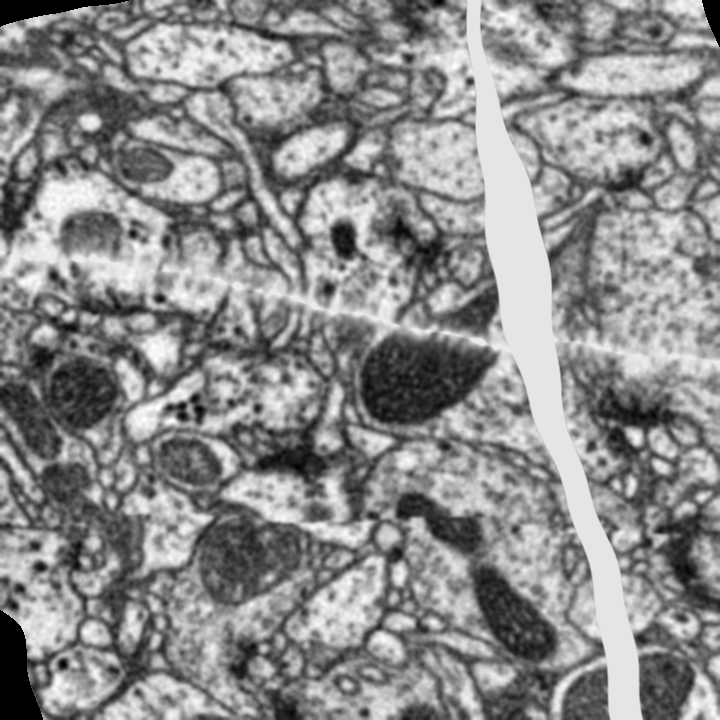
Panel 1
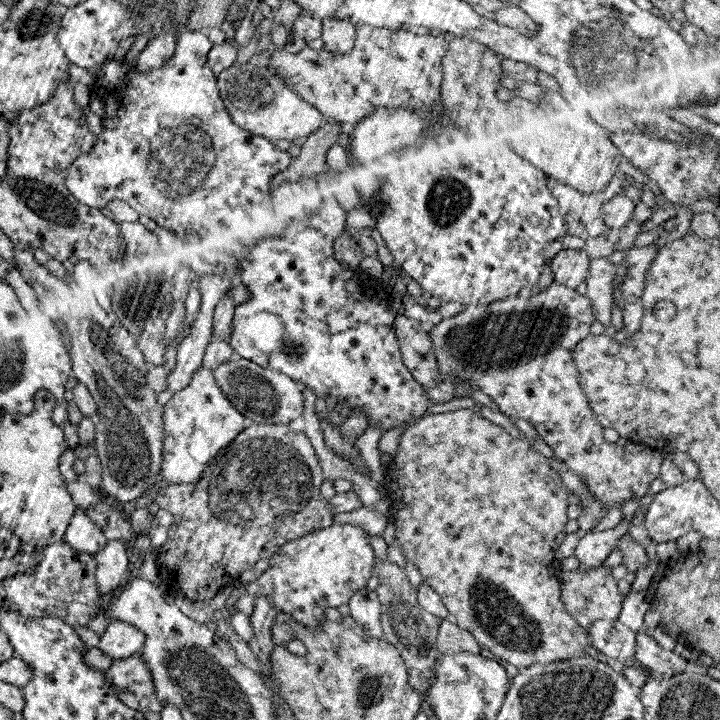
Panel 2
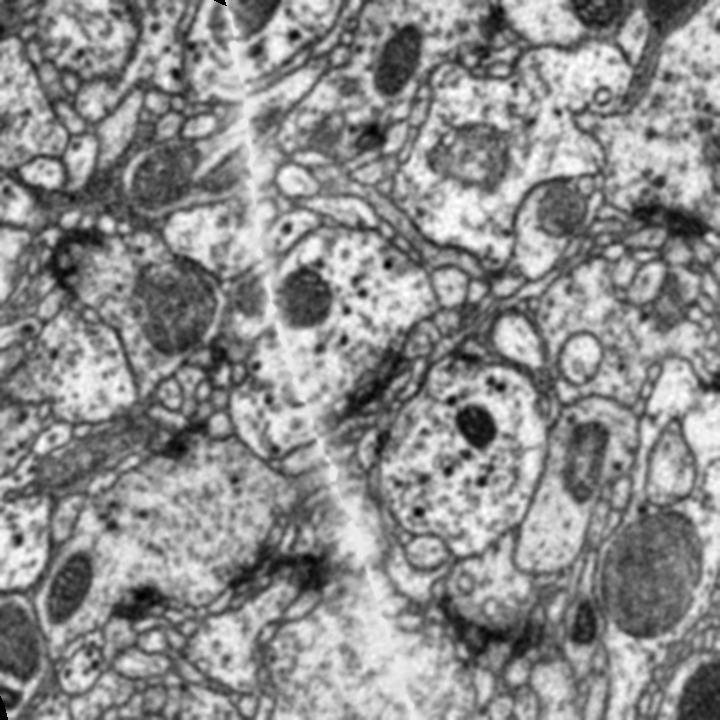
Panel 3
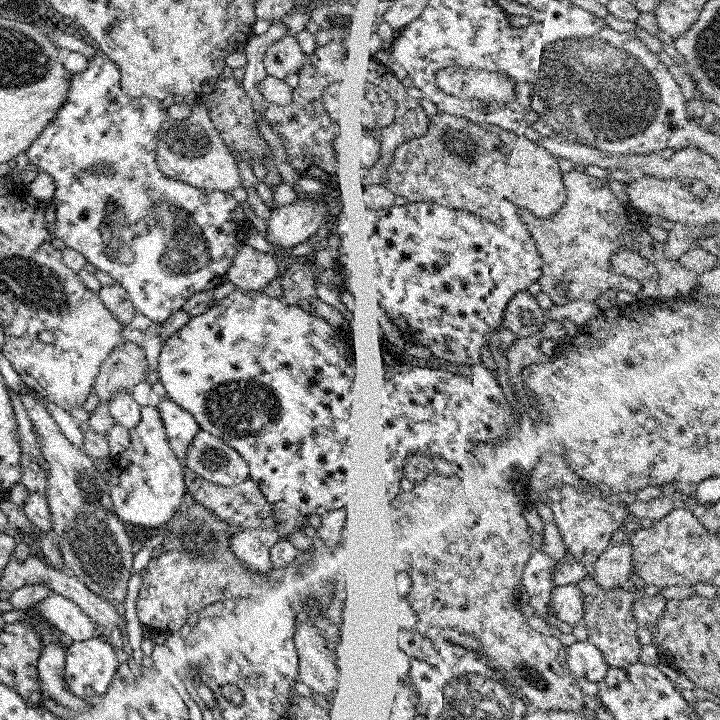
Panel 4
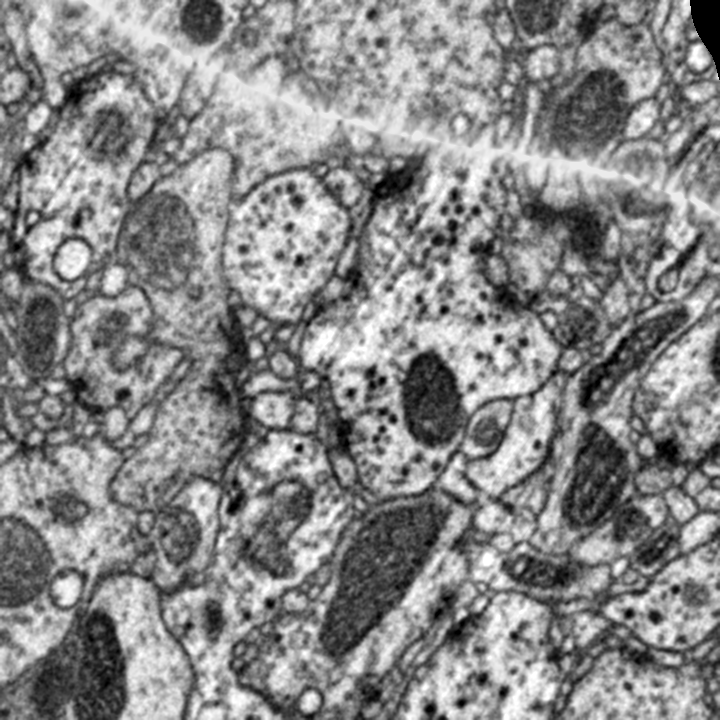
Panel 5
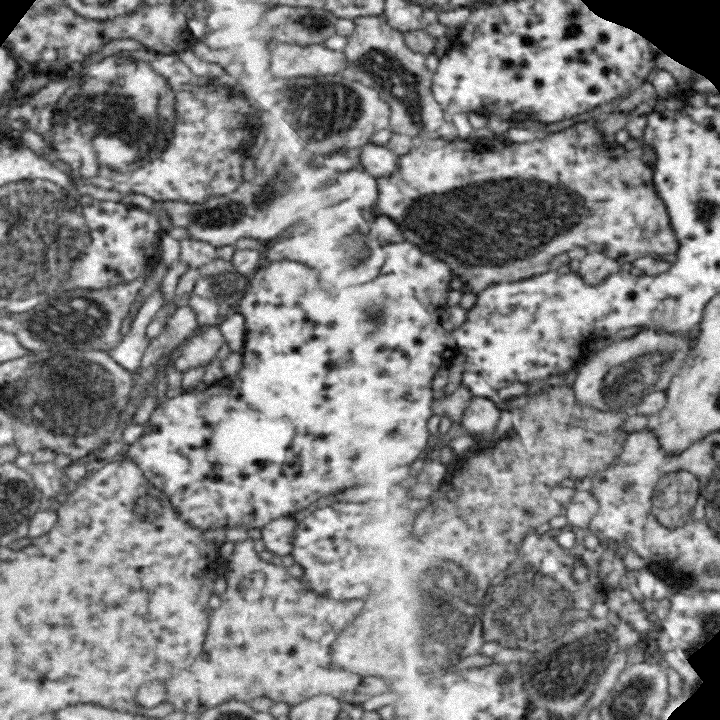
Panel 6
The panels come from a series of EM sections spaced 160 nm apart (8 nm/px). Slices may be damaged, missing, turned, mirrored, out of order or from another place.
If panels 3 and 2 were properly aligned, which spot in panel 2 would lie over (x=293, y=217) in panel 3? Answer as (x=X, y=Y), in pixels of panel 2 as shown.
(x=214, y=346)

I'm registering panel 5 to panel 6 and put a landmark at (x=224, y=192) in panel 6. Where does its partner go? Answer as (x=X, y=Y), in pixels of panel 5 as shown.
(x=639, y=384)

